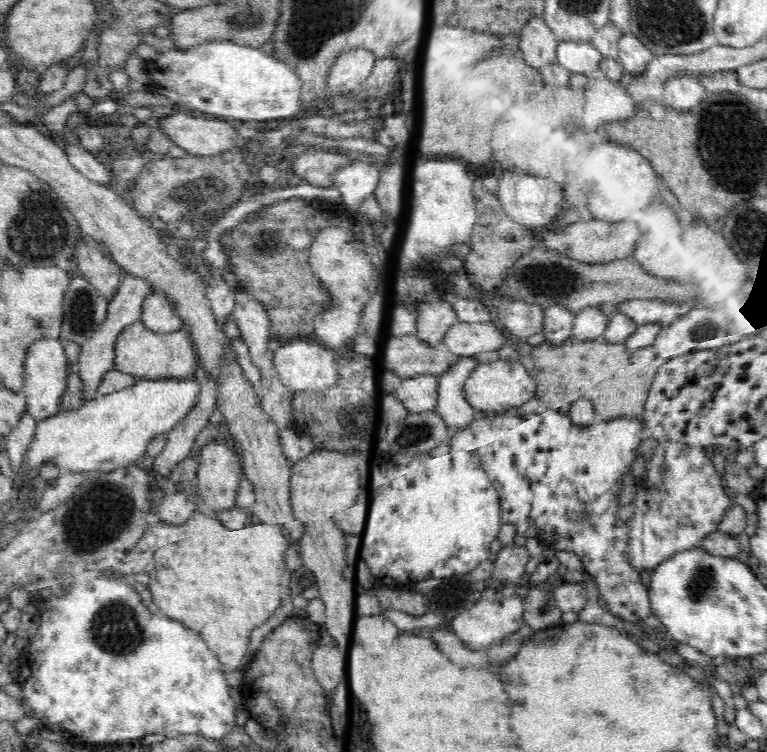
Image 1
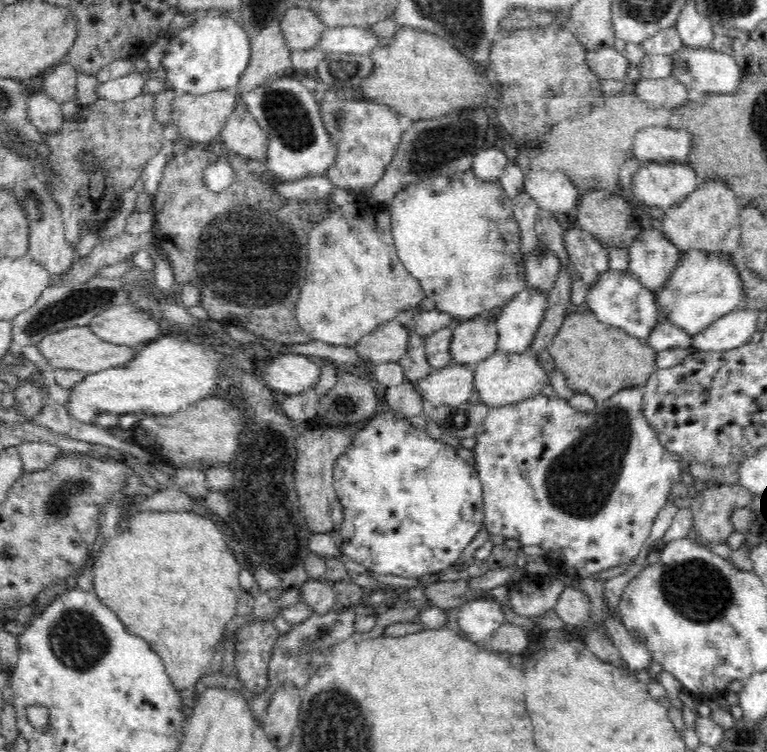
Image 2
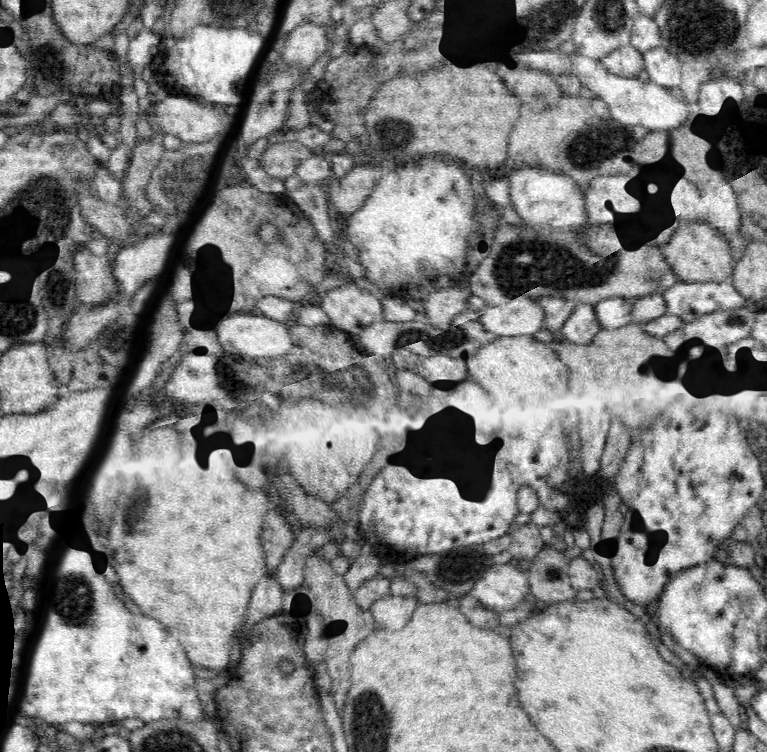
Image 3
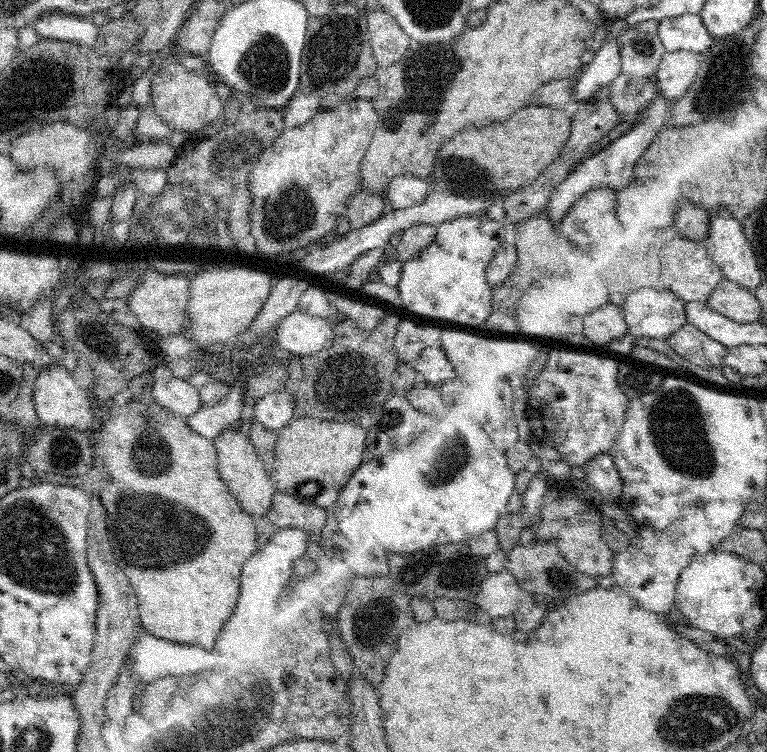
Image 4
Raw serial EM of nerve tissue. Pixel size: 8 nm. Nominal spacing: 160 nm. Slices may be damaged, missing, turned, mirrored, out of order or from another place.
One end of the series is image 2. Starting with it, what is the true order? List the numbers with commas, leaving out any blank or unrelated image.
2, 1, 3, 4

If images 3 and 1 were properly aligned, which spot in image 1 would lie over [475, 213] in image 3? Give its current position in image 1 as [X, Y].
[474, 213]

